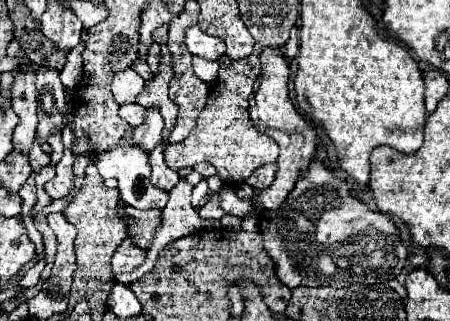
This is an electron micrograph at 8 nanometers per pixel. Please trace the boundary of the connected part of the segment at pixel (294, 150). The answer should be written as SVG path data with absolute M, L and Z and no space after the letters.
M267 49L267 51L261 51L259 61L261 61L261 69L259 69L251 99L249 99L249 115L251 115L257 131L265 133L273 141L277 141L277 145L281 147L281 153L279 153L279 159L277 159L275 181L267 189L263 189L261 195L259 195L259 201L263 203L263 207L273 211L287 199L287 195L295 187L297 179L309 167L309 161L315 153L315 129L313 129L311 123L307 123L295 111L295 107L289 99L289 93L287 93L289 67L287 67L287 61L283 59L283 53L279 49Z

